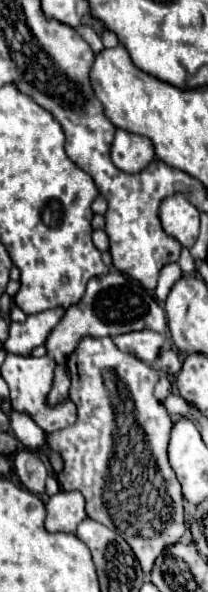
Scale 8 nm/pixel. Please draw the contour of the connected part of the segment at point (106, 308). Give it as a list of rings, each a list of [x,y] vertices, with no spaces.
[[[112,271],[100,277],[92,277],[88,281],[84,297],[76,305],[68,307],[64,317],[50,331],[44,347],[56,363],[64,363],[68,355],[76,349],[76,345],[82,341],[82,337],[116,337],[122,333],[142,331],[142,329],[164,333],[168,329],[166,311],[156,301],[156,297],[152,297],[140,283],[124,277],[118,271]]]

